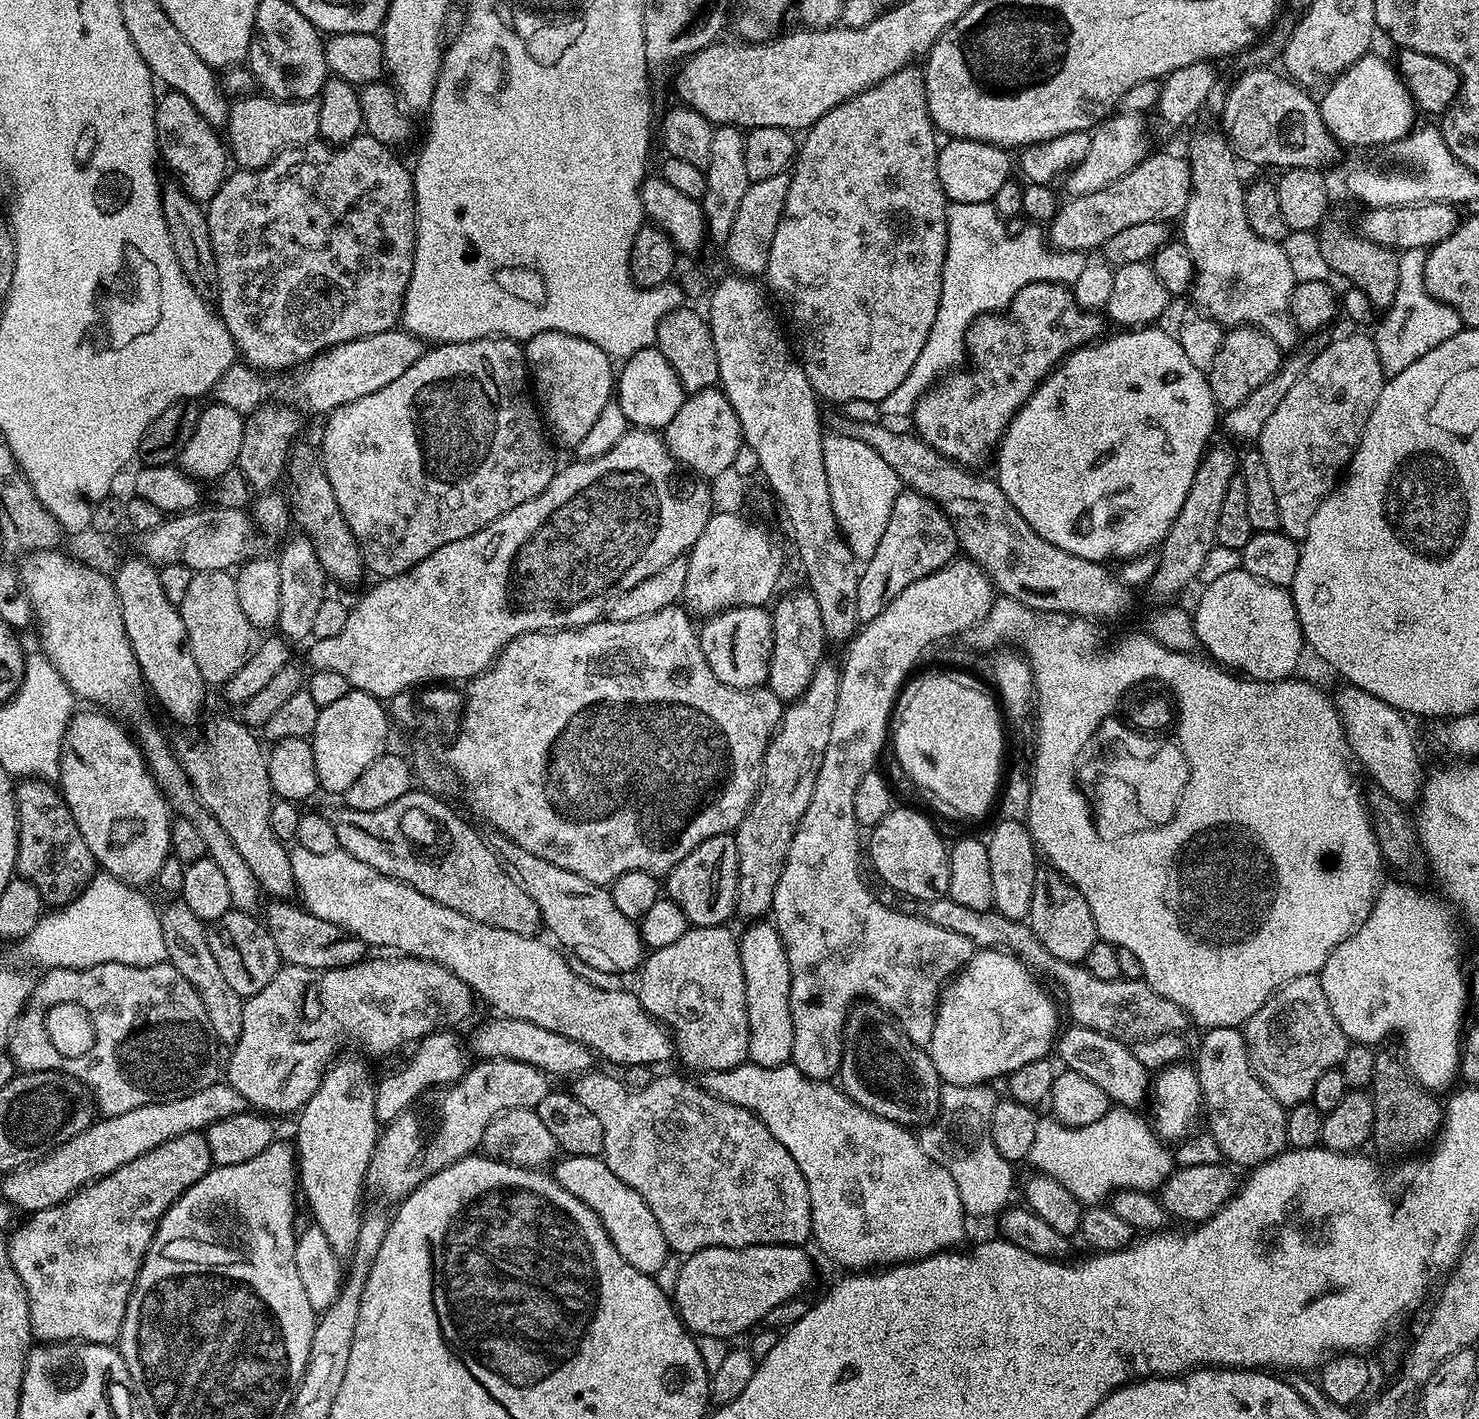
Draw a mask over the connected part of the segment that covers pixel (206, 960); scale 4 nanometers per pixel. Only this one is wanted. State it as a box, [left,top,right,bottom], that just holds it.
[160,898,245,1046]

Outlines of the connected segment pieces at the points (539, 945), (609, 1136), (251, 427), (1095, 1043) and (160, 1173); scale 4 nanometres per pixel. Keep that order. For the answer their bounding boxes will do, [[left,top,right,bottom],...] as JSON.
[[290,846,673,1066],[570,1070,812,1254],[236,402,301,494],[1054,1024,1150,1109],[6,1132,213,1345]]

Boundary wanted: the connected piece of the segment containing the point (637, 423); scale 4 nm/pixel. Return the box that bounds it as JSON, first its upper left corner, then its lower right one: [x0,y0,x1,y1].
[614,346,686,430]

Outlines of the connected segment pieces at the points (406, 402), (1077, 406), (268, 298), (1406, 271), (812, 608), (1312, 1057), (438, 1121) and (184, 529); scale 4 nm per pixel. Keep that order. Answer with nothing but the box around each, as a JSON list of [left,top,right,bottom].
[[318,336,558,578],[994,326,1218,562],[207,134,416,374],[1374,248,1461,377],[766,590,826,702],[1242,975,1350,1109],[366,1060,550,1202],[139,507,261,573]]

